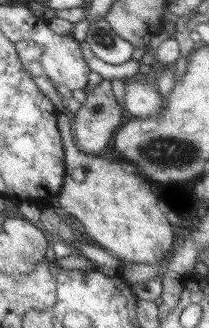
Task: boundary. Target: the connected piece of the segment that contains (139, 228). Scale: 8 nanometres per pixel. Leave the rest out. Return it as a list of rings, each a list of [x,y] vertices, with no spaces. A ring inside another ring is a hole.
[[[67,110],[58,114],[58,131],[62,138],[62,146],[66,148],[67,174],[61,192],[50,198],[51,207],[58,212],[72,214],[78,218],[85,226],[86,234],[96,244],[100,244],[102,248],[110,252],[114,262],[121,262],[123,266],[128,264],[161,265],[162,260],[168,259],[170,256],[168,254],[176,248],[174,241],[179,239],[179,228],[172,228],[164,216],[165,210],[158,208],[158,196],[152,192],[150,181],[140,176],[138,172],[124,170],[122,168],[124,164],[120,164],[120,159],[110,161],[99,156],[82,154],[74,144],[70,130],[72,127],[72,115]]]

